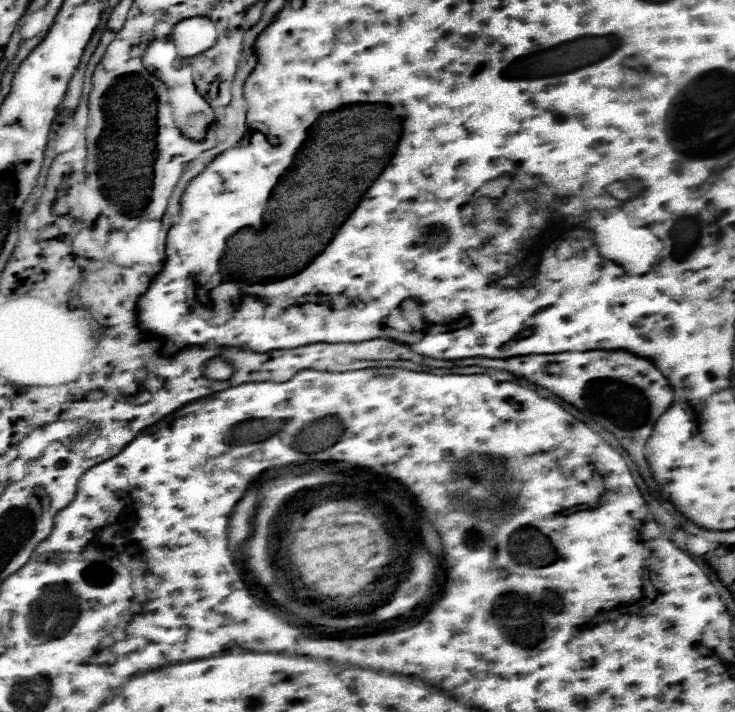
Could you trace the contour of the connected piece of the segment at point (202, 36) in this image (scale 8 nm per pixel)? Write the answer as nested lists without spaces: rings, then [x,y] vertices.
[[[185,18],[179,24],[175,24],[171,40],[177,46],[177,52],[209,50],[217,40],[217,32],[209,18]]]

